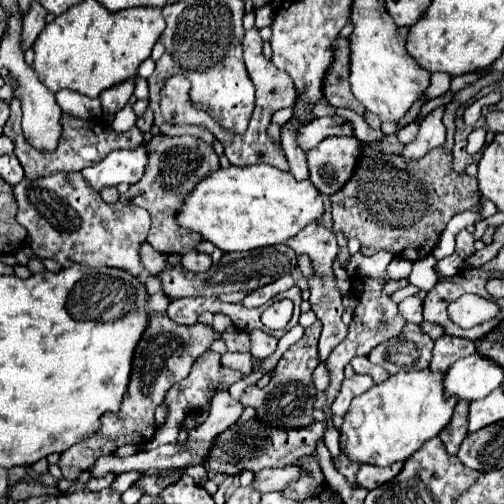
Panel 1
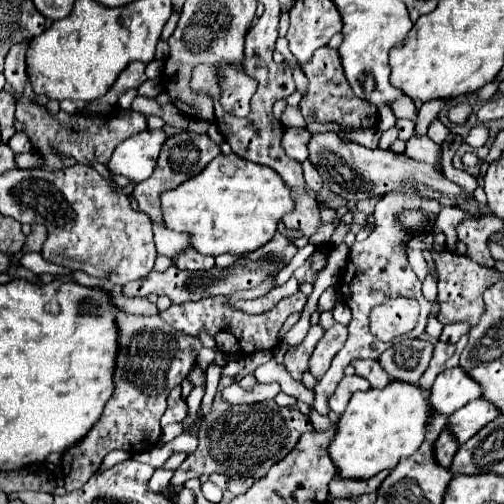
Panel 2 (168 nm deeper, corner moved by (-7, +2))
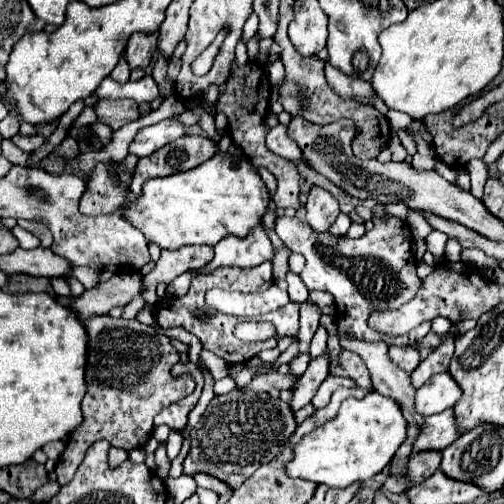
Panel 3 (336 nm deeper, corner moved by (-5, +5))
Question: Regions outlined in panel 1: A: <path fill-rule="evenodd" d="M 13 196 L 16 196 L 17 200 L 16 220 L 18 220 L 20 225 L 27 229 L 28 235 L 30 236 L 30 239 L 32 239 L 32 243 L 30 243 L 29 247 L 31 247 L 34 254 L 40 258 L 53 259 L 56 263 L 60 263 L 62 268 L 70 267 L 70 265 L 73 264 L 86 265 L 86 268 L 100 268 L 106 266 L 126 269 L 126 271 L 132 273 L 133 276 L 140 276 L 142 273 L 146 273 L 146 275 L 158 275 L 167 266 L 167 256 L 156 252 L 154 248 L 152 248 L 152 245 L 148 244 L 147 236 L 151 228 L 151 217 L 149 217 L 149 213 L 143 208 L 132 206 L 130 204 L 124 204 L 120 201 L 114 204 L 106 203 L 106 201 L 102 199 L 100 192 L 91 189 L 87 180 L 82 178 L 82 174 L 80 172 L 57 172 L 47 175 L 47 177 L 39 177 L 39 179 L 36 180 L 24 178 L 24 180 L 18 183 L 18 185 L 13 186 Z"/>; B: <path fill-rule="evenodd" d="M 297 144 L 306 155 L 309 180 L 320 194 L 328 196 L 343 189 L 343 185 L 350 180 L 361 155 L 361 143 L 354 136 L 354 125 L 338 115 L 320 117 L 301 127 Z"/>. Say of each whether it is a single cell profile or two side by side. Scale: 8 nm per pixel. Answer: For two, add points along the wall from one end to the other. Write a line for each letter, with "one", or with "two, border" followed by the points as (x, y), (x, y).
A: two, border (146, 240), (138, 248), (138, 258), (144, 272)
B: two, border (353, 136), (327, 136), (305, 152)

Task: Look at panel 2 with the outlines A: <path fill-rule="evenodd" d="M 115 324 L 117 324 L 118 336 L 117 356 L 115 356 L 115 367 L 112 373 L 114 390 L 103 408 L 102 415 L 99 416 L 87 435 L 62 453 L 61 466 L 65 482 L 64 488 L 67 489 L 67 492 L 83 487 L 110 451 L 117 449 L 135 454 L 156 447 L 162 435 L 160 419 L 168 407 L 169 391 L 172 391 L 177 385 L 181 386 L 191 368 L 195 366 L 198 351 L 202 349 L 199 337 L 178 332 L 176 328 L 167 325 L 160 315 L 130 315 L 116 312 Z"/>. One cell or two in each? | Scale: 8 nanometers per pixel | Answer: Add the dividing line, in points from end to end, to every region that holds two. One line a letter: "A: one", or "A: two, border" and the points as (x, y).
A: one

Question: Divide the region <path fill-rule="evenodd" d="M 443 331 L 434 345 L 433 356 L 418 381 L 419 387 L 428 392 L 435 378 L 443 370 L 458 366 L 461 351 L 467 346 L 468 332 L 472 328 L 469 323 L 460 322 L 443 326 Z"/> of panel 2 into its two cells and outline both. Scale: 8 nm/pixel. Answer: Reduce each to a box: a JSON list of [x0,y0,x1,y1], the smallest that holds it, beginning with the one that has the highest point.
[[438,322,472,343],[418,334,468,392]]

